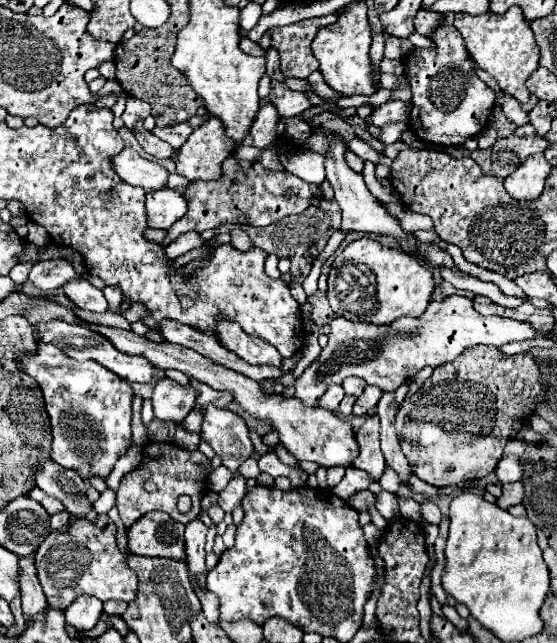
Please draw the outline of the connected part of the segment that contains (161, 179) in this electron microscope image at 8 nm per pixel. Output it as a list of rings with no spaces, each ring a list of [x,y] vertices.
[[[128,147],[112,159],[112,165],[116,173],[122,177],[122,181],[126,181],[128,185],[142,187],[146,191],[166,189],[168,171],[156,161],[148,161]]]

